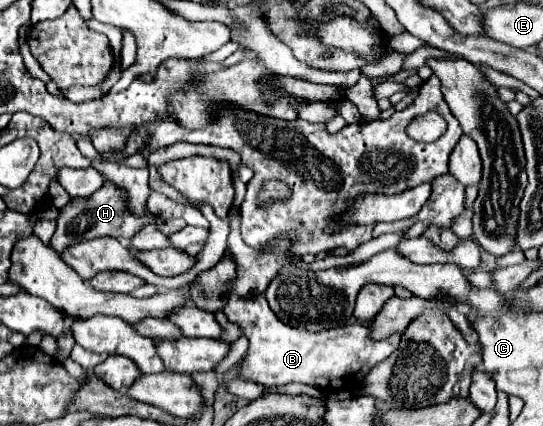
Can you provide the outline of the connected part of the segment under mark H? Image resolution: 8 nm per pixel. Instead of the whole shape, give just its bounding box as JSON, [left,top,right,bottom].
[36,183,152,253]

